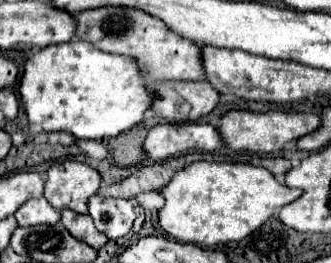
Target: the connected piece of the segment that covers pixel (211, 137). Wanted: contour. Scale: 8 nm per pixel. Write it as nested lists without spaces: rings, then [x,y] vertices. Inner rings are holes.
[[[166,122],[148,130],[144,152],[150,160],[166,160],[184,150],[214,150],[220,146],[220,134],[204,122]]]

